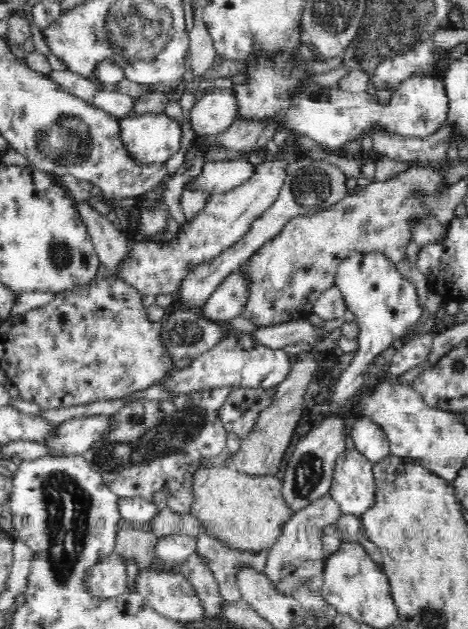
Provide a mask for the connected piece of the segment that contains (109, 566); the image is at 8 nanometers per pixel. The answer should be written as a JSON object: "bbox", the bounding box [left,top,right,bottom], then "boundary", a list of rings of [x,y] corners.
{"bbox":[87,557,128,598],"boundary":[[[113,557],[103,560],[87,572],[87,587],[95,596],[113,598],[123,595],[128,589],[127,560]]]}

